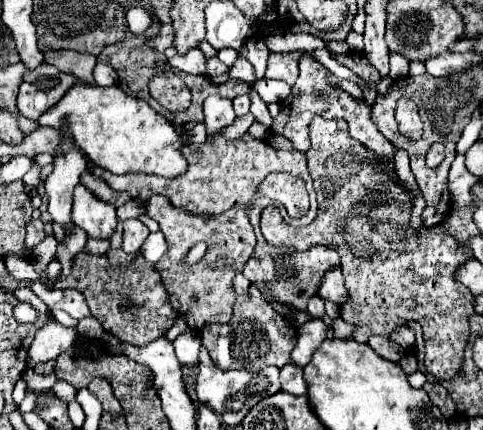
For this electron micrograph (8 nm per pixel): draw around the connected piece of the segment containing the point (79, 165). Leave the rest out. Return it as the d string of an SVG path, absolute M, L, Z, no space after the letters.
M62 133L64 145L60 147L60 155L54 157L54 171L48 175L44 187L48 195L48 213L54 223L68 233L74 223L70 217L72 211L72 191L80 181L80 173L86 171L84 153L72 143L68 133Z

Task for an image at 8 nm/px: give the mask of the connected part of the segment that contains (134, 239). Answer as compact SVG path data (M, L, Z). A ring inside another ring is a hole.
M126 219L124 223L122 223L122 227L124 227L124 237L122 237L122 249L126 251L126 253L138 253L140 251L140 247L142 247L142 243L144 243L144 239L148 237L148 227L142 223L142 221L138 221L138 219Z

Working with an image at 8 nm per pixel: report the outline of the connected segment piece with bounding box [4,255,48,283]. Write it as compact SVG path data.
M8 255L8 257L4 257L4 265L6 265L8 273L10 273L12 277L16 277L16 279L30 279L30 281L42 279L44 283L48 283L48 275L42 273L42 275L38 277L38 273L34 271L34 267L32 267L28 261L24 261L22 257Z

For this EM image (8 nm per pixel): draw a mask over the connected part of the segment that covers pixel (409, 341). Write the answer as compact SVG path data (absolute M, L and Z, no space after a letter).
M406 326L397 327L390 335L390 338L398 342L406 351L410 351L415 343L415 335L411 329Z

